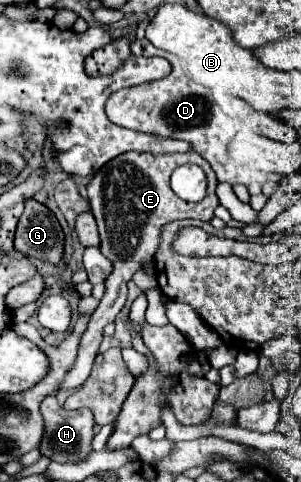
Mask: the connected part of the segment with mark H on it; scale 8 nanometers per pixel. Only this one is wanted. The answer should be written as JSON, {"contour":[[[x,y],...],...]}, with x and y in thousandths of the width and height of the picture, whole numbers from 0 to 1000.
{"contour":[[[156,822],[136,834],[136,863],[150,871],[150,896],[130,921],[136,946],[156,946],[176,959],[196,963],[256,963],[269,954],[289,954],[289,946],[309,938],[309,905],[316,905],[316,871],[296,851],[249,851],[229,855],[196,842],[183,822]]]}

